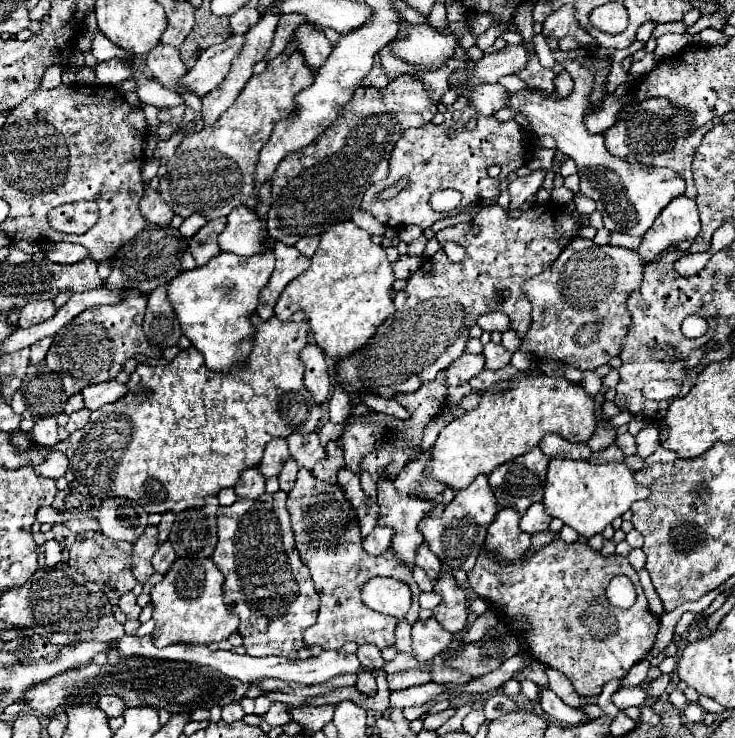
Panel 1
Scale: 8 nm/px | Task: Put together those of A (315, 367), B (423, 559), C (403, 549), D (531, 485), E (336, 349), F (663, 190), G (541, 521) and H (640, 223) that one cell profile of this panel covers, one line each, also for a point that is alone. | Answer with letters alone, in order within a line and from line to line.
A
B
C
D
E
F H
G

